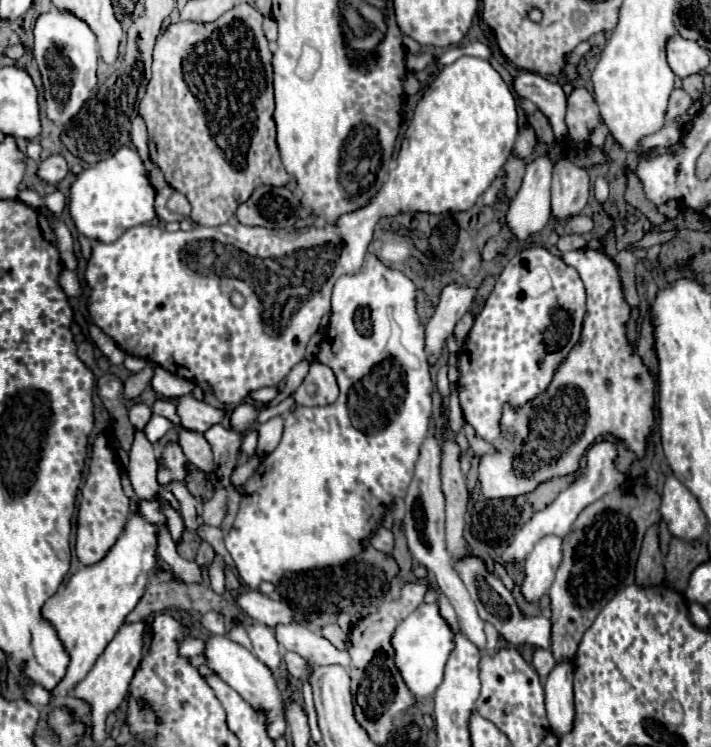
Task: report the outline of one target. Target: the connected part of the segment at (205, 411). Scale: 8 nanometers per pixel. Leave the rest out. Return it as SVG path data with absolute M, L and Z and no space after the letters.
M180 396L176 402L176 412L182 420L182 426L192 432L204 432L212 424L222 422L222 416L224 416L222 410L218 410L206 402L200 402L192 396Z

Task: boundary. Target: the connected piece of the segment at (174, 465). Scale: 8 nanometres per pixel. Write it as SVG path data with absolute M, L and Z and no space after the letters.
M168 444L162 452L162 458L164 458L164 464L158 470L158 482L164 486L170 480L184 480L184 476L186 476L184 452L178 446Z

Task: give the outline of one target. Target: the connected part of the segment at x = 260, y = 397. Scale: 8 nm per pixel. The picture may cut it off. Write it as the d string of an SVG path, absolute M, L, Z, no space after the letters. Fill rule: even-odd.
M260 388L260 390L256 390L254 394L252 394L252 398L254 400L258 400L258 402L270 402L270 400L274 400L278 396L278 388Z

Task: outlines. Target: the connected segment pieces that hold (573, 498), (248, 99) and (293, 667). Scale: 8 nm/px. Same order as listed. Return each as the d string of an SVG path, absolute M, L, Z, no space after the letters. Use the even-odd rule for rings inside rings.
M600 440L596 442L588 452L588 466L584 470L584 474L580 478L576 478L564 492L560 492L560 496L546 508L536 512L524 526L522 530L512 538L512 542L508 544L508 548L502 552L500 562L508 564L508 566L518 566L526 560L526 556L532 552L534 544L548 536L548 534L556 534L556 536L566 536L568 530L572 528L572 522L578 518L578 514L592 502L596 502L598 498L602 498L604 494L612 492L614 488L618 488L624 482L624 474L620 474L614 466L614 458L616 458L616 444L612 440Z
M238 4L232 10L224 12L218 20L208 22L208 24L196 24L196 22L176 22L170 24L162 38L156 40L154 46L154 54L152 54L154 62L152 62L152 78L146 86L146 96L140 100L140 108L138 114L144 118L146 128L148 128L148 144L150 144L150 160L162 170L166 182L178 190L180 194L184 194L192 206L190 212L190 220L198 226L220 226L224 222L228 222L230 218L234 218L236 206L246 202L252 194L252 190L260 184L270 184L270 186L286 186L286 182L290 180L288 172L282 166L278 148L276 148L276 126L274 126L274 92L272 92L272 52L268 50L268 40L264 36L262 30L262 14L250 6L250 4ZM184 68L198 68L198 98L192 94L190 86L186 84L184 78Z
M284 652L284 662L286 662L288 674L290 674L292 678L298 678L298 680L300 680L300 678L306 674L308 662L306 662L304 658L300 658L300 654L296 654L296 652Z

